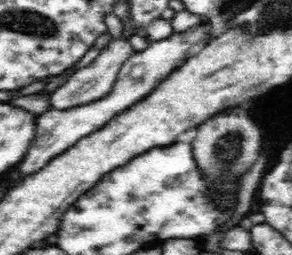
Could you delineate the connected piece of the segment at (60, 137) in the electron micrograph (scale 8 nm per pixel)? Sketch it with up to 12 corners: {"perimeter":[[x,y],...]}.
{"perimeter":[[210,25],[152,40],[124,61],[112,91],[46,111],[22,171],[42,167],[150,95]]}

